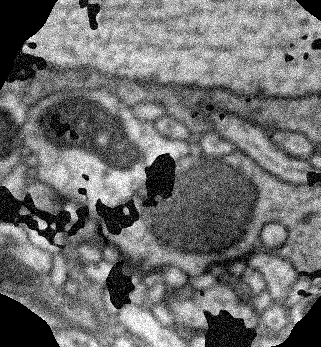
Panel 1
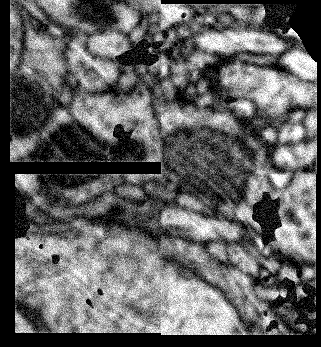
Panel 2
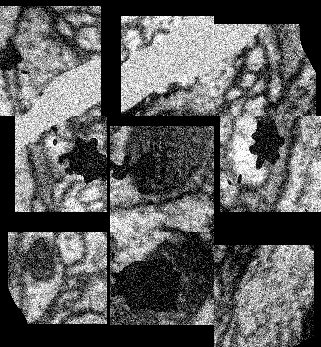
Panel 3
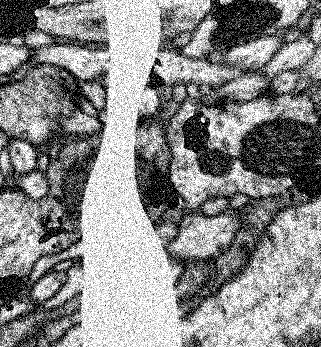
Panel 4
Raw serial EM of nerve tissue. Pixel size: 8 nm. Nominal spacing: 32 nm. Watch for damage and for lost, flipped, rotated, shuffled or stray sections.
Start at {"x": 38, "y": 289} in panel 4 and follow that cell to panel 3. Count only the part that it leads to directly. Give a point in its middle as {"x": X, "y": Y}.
{"x": 254, "y": 109}

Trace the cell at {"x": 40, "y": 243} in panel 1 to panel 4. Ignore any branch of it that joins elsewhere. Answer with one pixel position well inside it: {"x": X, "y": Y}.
{"x": 256, "y": 54}

